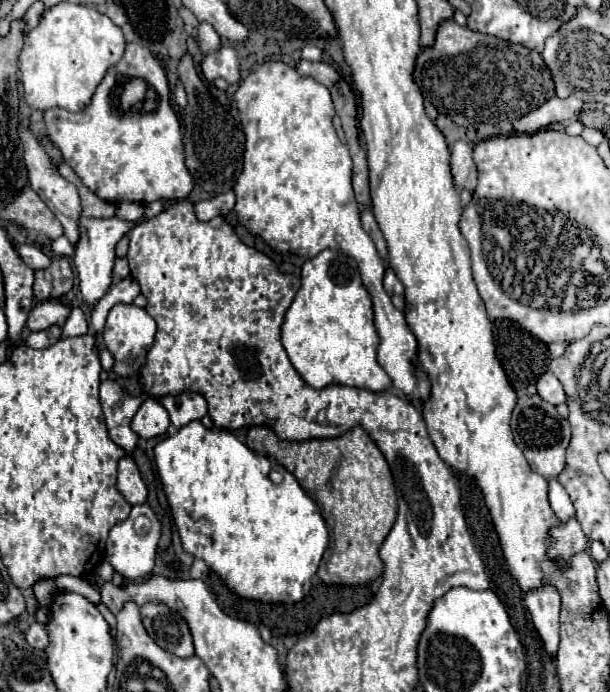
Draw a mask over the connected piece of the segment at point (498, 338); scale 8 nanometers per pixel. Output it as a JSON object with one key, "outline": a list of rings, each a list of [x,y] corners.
{"outline":[[[493,320],[493,336],[495,336],[495,352],[497,360],[501,362],[511,386],[515,392],[527,390],[529,384],[535,384],[543,372],[547,372],[551,356],[547,350],[547,344],[537,340],[533,334],[529,334],[525,328],[521,328],[513,320]]]}

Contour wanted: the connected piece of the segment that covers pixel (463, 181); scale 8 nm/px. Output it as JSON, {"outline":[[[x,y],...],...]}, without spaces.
{"outline":[[[459,140],[451,148],[451,170],[453,170],[453,178],[455,178],[457,190],[461,190],[461,188],[475,190],[477,168],[475,168],[471,152],[473,152],[473,148],[465,140]]]}

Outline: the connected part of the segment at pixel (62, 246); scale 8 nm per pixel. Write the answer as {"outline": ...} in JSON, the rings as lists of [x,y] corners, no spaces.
{"outline":[[[59,236],[53,244],[51,244],[51,252],[55,256],[71,256],[73,254],[73,244],[65,238],[65,236]]]}

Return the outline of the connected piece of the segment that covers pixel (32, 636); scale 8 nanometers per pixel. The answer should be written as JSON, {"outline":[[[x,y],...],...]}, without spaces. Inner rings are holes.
{"outline":[[[33,622],[29,626],[29,630],[25,632],[27,636],[27,642],[31,648],[37,648],[37,650],[45,650],[49,646],[49,632],[45,628],[45,624],[39,624],[39,622]]]}

